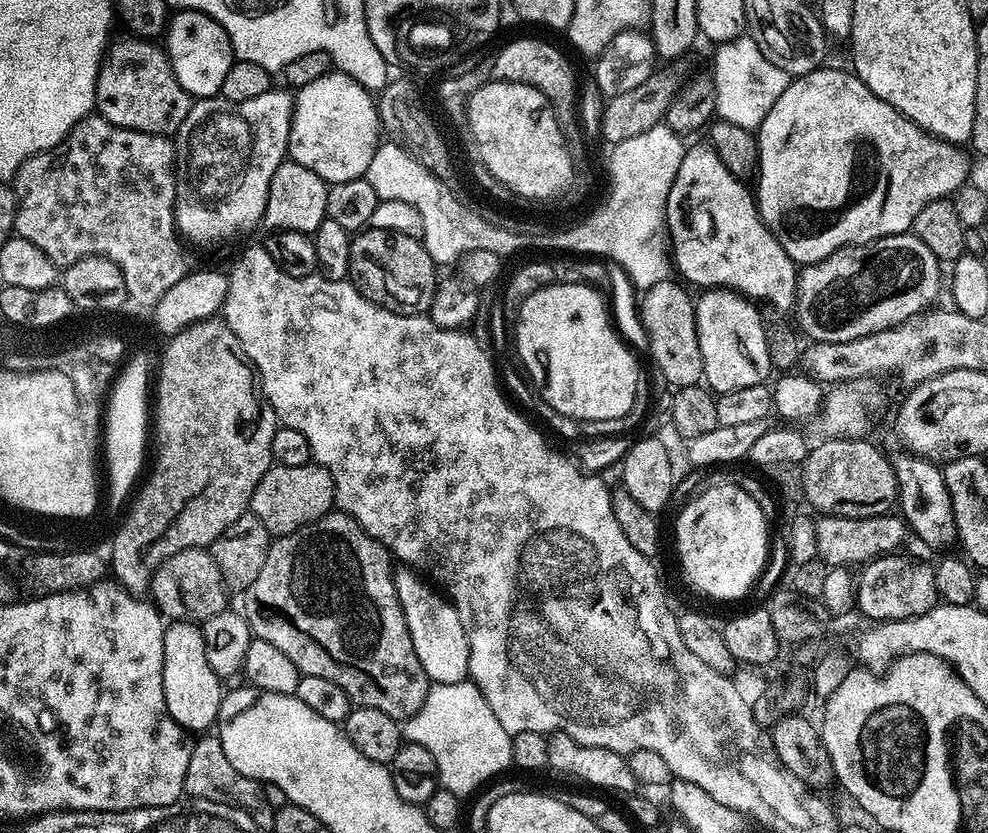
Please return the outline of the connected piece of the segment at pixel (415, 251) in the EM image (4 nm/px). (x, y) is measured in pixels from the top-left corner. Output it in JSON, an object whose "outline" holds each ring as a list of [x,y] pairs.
{"outline":[[[371,226],[355,233],[350,246],[350,282],[367,300],[391,312],[407,316],[427,313],[434,298],[438,265],[432,261],[423,243],[406,234]]]}

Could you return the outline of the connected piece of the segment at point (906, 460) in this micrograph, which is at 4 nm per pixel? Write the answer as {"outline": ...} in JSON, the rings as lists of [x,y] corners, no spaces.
{"outline":[[[901,454],[895,457],[896,486],[898,489],[898,508],[909,529],[928,548],[948,548],[958,540],[956,519],[952,509],[952,499],[946,490],[944,473],[931,460],[922,456]]]}

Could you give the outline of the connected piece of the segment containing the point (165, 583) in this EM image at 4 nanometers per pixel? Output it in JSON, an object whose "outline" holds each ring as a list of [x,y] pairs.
{"outline":[[[207,547],[187,548],[161,562],[152,573],[151,603],[172,622],[203,622],[229,607],[224,579]]]}

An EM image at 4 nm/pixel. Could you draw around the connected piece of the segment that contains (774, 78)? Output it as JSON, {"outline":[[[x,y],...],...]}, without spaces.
{"outline":[[[748,34],[728,40],[715,50],[717,52],[712,85],[716,90],[716,110],[719,119],[742,125],[744,129],[759,129],[766,114],[789,84],[788,72],[774,66]]]}

